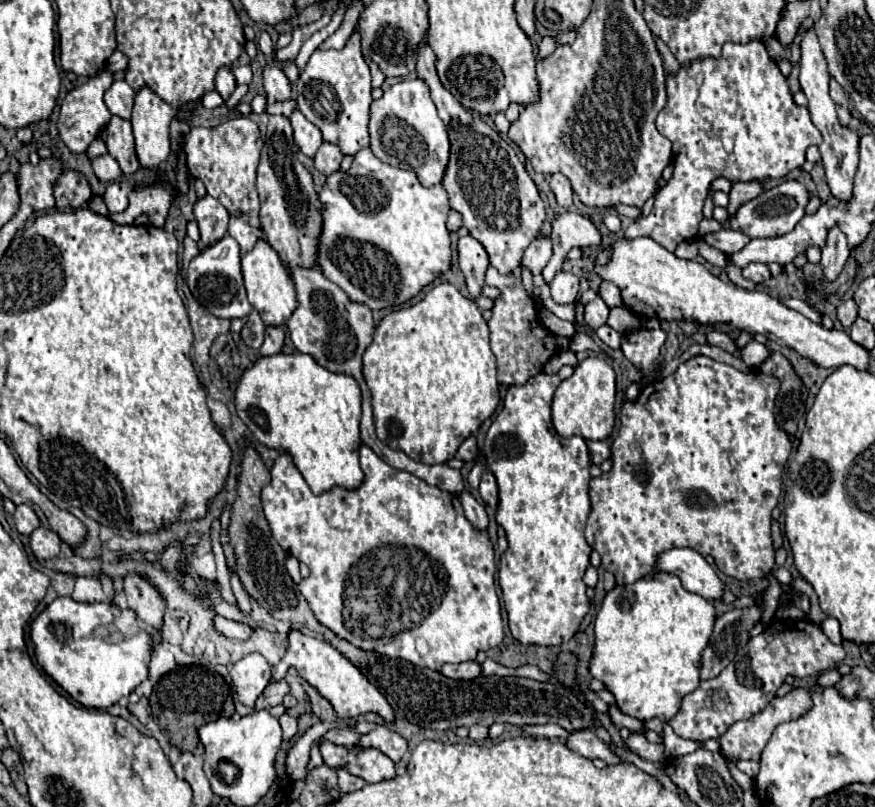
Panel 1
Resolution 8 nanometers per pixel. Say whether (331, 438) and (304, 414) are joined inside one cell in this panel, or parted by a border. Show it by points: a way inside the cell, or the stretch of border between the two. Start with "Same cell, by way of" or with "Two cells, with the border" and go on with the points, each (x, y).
Same cell, by way of (332, 436)

